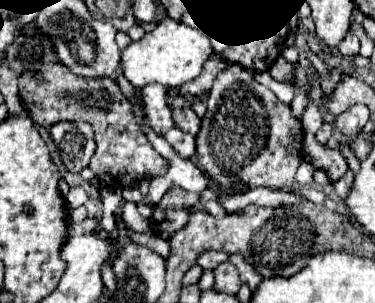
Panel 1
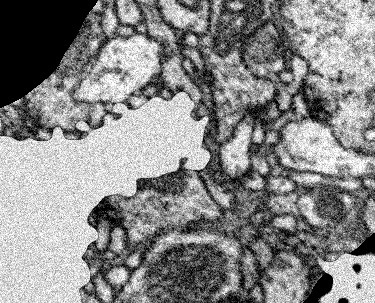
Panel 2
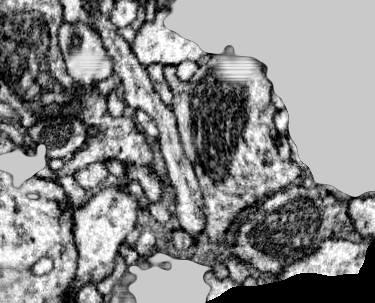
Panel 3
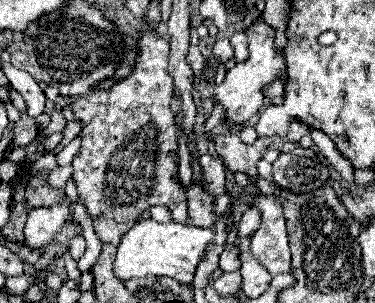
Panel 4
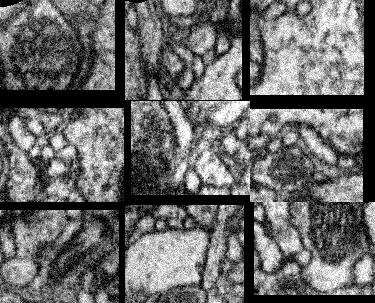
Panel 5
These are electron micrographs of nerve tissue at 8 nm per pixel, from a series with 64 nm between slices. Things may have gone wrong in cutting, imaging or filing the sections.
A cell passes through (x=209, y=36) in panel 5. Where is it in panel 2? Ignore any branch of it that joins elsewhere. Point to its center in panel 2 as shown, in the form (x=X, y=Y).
(x=280, y=185)

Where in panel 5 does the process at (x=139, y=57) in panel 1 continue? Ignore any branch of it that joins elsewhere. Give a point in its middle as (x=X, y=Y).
(x=158, y=260)

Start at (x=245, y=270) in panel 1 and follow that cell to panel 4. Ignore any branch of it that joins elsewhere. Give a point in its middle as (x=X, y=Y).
(x=137, y=2)

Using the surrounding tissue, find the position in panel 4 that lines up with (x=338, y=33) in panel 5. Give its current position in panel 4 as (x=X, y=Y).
(x=361, y=67)

